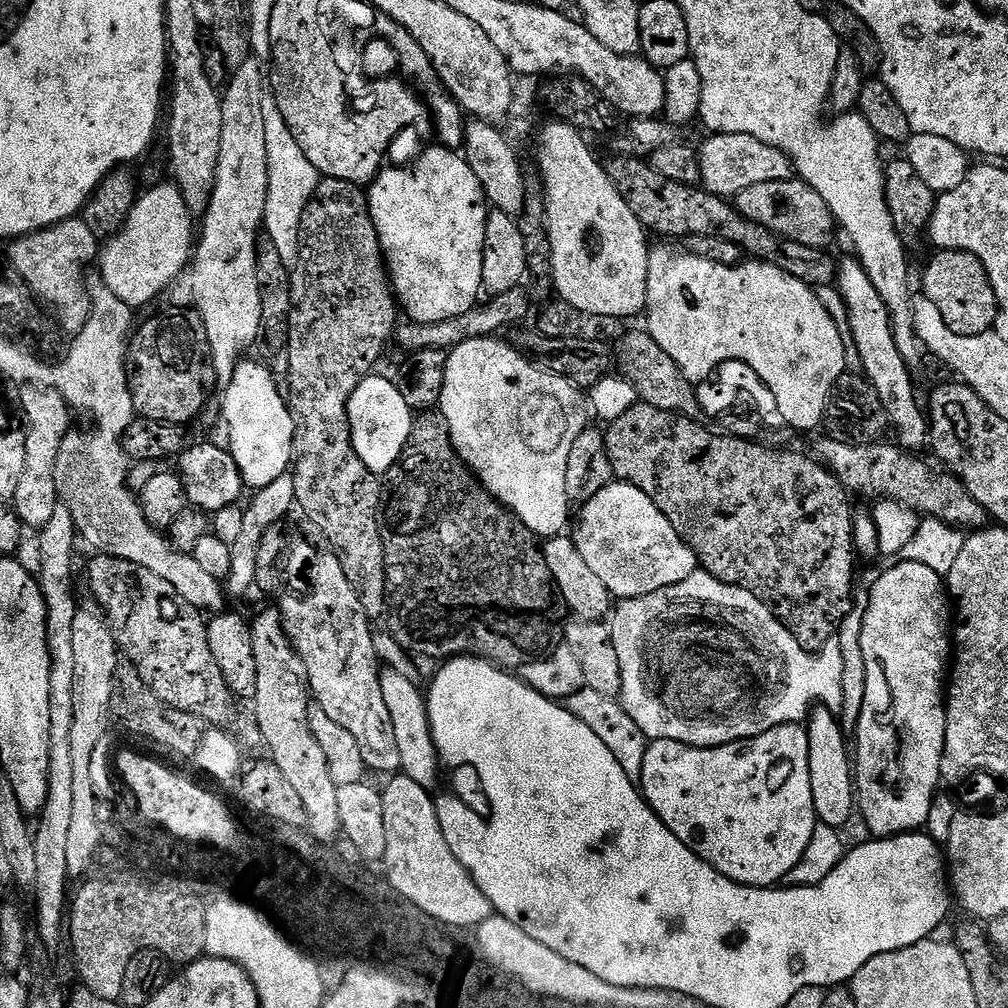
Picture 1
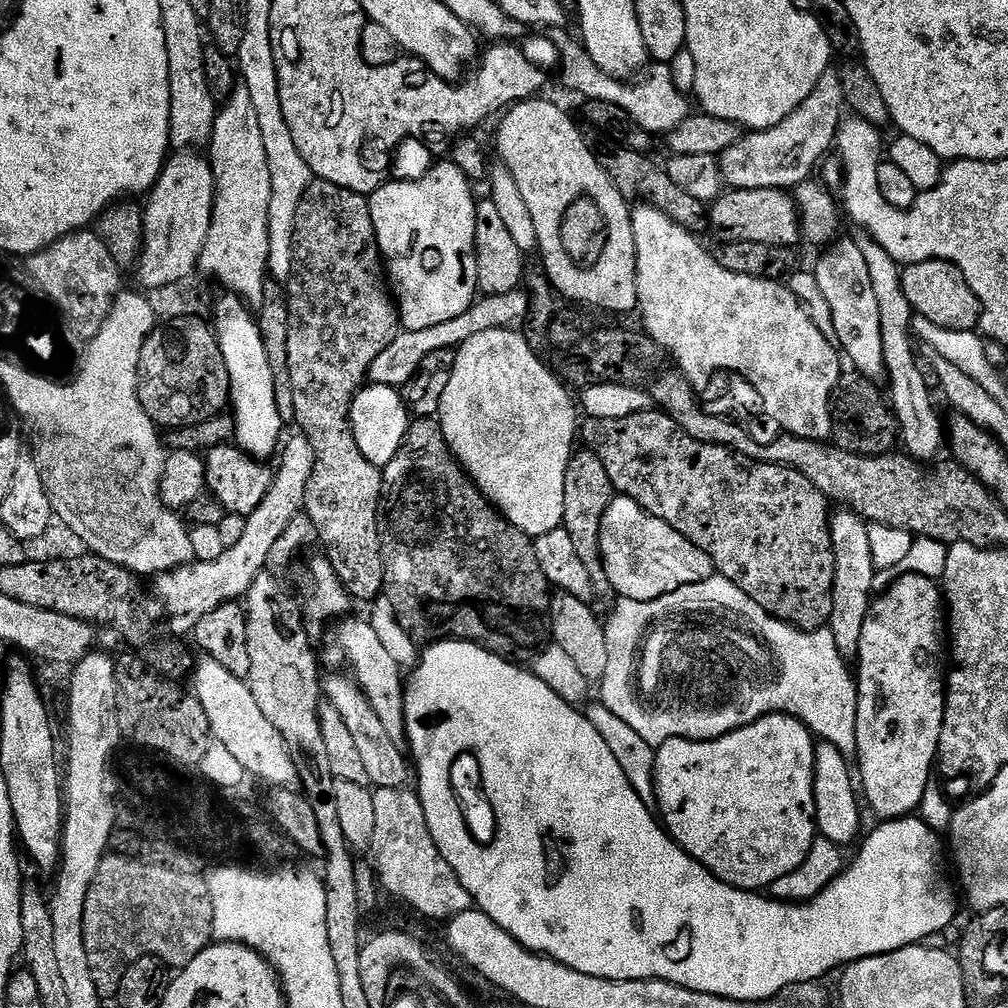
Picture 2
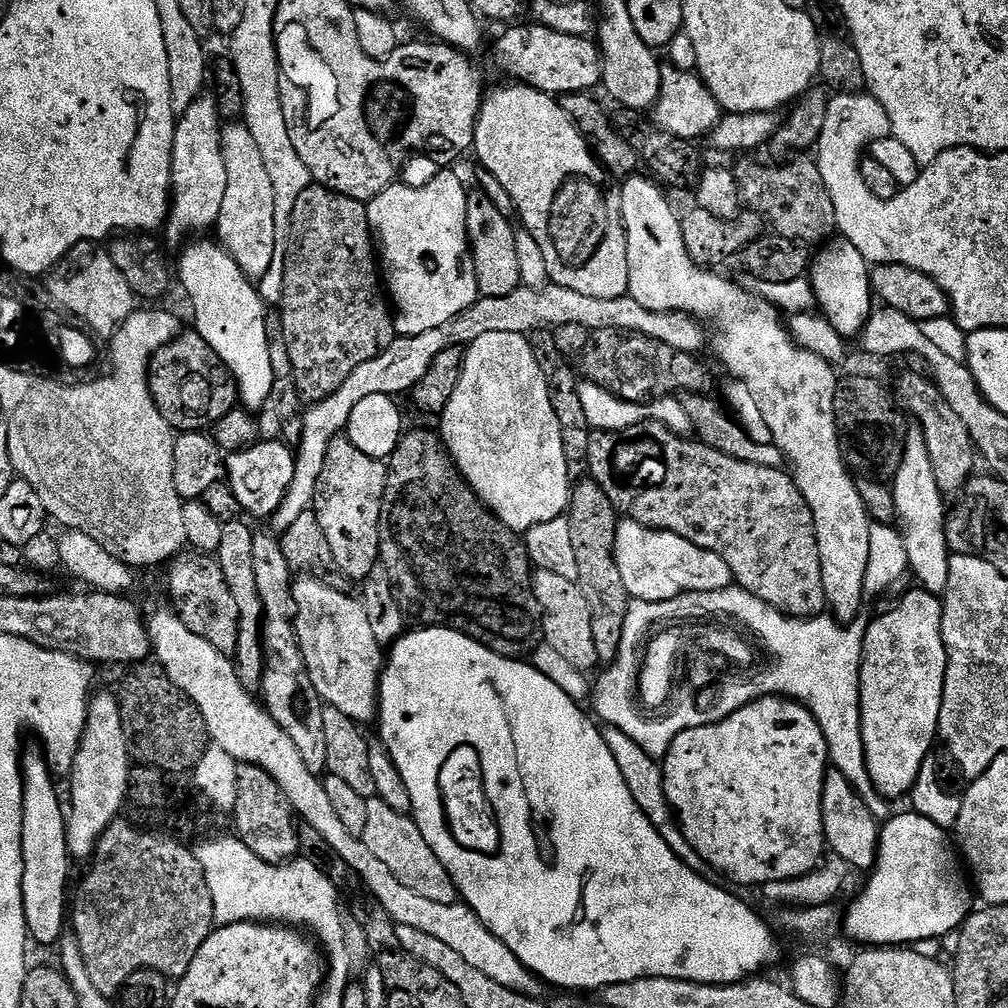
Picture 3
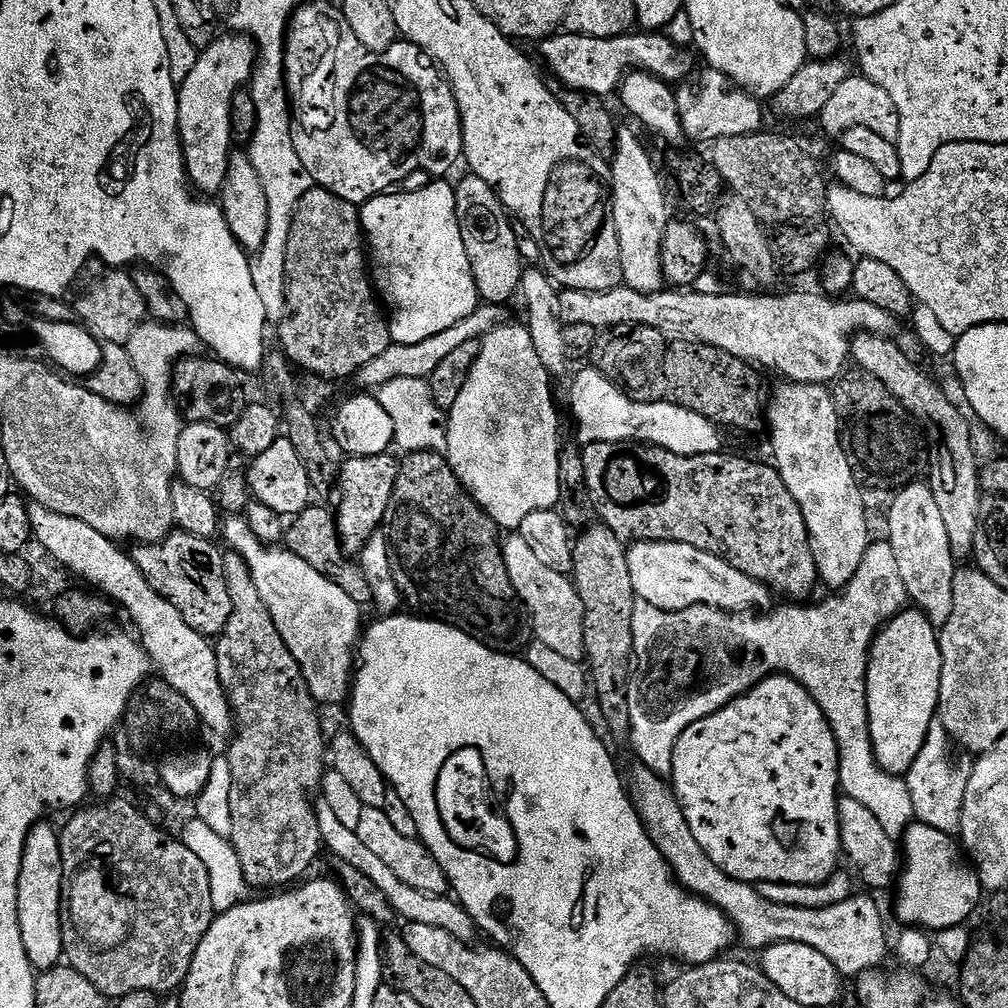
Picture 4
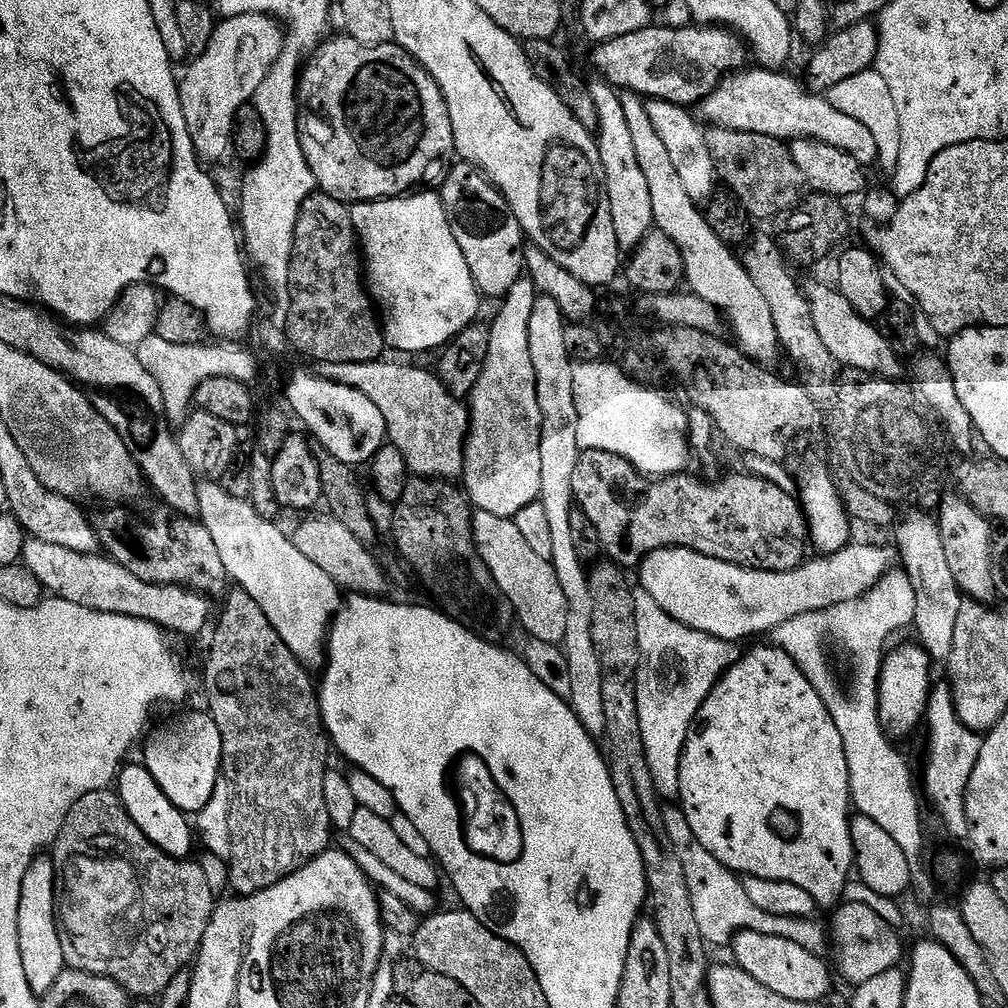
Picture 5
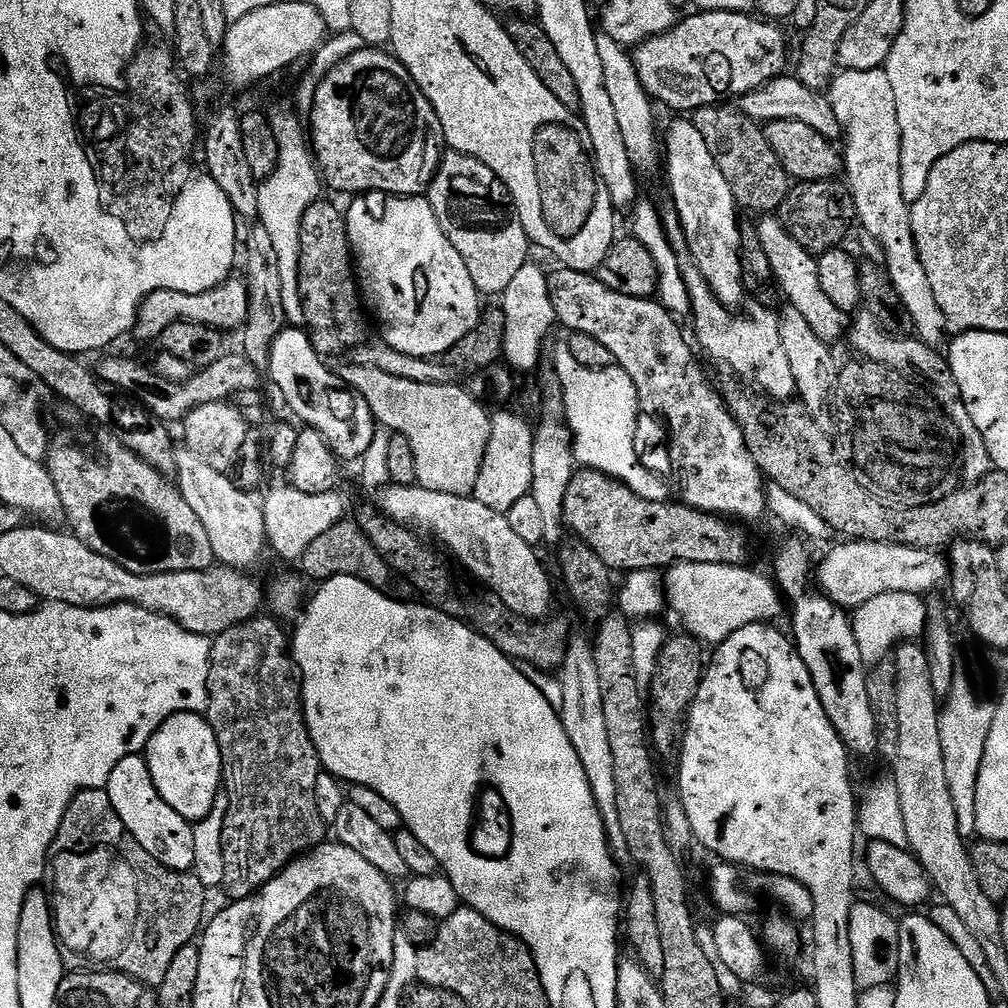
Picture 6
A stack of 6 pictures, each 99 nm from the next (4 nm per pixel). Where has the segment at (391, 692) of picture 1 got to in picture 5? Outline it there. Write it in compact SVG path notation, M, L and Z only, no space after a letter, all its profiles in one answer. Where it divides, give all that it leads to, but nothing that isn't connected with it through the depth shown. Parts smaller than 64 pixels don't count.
M214 480L201 481L197 490L198 518L208 529L229 579L237 587L246 590L250 598L258 603L270 624L274 626L274 630L278 631L282 642L290 647L291 653L298 658L304 668L310 672L323 669L327 663L327 634L332 620L342 606L341 589L328 574L323 573L310 561L310 558L303 557L295 541L289 535L287 537L275 521L261 518L249 501L234 498L221 483Z

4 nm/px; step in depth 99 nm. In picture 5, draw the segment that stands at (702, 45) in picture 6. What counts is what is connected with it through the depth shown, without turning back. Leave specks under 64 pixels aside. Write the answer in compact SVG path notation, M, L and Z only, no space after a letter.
M723 26L656 27L597 43L592 52L595 75L617 90L634 92L648 100L696 106L718 87L723 77L749 63L750 52L744 41Z

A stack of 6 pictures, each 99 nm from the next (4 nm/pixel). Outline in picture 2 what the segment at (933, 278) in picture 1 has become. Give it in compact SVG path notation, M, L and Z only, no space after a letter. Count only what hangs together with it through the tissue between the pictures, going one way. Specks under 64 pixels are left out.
M927 260L917 264L909 264L900 273L902 290L906 294L906 302L910 302L913 313L922 318L930 318L934 326L946 330L973 331L980 323L980 303L970 290L970 282L962 274L958 266L945 260Z

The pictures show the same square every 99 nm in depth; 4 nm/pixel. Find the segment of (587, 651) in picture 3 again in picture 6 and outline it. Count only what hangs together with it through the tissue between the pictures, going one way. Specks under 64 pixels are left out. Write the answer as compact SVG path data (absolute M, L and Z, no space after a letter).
M390 483L378 492L378 497L383 515L421 533L433 532L514 614L537 622L547 617L544 615L552 608L552 580L536 553L539 551L510 530L505 513L482 506L472 496L438 494L438 490L426 490L416 484Z

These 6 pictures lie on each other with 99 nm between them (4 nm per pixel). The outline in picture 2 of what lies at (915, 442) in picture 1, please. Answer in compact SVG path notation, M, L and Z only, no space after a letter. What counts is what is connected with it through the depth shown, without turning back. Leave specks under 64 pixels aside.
M837 239L821 252L824 253L816 264L816 288L828 307L835 343L847 359L848 356L852 359L851 367L861 376L873 382L880 382L880 379L883 381L886 371L882 348L882 322L878 318L878 297L874 294L874 285L870 283L870 266L866 266L866 257L855 239Z

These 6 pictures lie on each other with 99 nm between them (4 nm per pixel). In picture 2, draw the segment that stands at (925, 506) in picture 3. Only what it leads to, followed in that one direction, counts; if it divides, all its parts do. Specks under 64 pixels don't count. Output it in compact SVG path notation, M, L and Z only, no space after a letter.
M870 238L859 241L862 254L866 257L866 266L870 266L870 283L874 285L874 294L878 297L878 318L882 322L882 348L884 354L884 368L890 392L890 407L896 413L896 422L900 426L899 439L902 441L903 451L914 460L921 462L935 461L940 452L940 444L945 443L946 428L942 423L942 416L936 413L932 405L933 389L922 378L918 370L917 345L914 343L912 321L914 313L910 302L906 302L906 294L902 290L901 265L896 263L882 246L878 246Z

